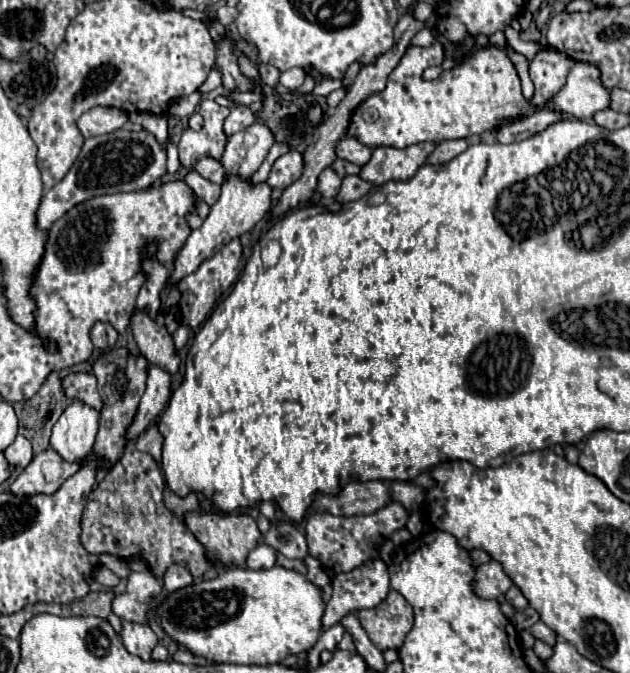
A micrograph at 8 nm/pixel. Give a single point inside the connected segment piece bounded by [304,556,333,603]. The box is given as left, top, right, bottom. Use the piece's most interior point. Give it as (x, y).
(315, 572)

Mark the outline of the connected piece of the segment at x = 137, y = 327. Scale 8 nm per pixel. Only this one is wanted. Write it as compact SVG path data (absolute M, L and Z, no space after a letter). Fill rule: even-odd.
M135 310L131 314L131 330L141 354L149 360L149 364L157 364L171 374L179 370L179 356L175 352L171 334L157 326L153 318Z

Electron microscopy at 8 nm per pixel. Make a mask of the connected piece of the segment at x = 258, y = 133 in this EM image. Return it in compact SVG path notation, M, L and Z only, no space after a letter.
M255 122L249 128L229 136L221 164L225 166L227 174L251 178L265 160L273 142L275 142L273 132L265 124Z

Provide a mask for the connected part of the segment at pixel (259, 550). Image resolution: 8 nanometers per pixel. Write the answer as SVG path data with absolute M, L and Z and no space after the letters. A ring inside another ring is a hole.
M261 542L247 556L247 566L251 570L263 570L263 568L271 568L275 564L277 564L277 552L273 552L273 548L269 548L267 544L261 544Z

